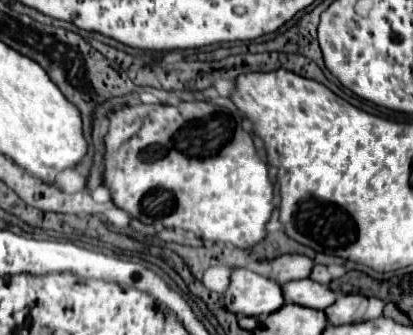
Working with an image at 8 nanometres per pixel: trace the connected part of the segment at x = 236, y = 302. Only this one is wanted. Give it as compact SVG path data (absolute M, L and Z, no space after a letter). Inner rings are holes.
M249 268L233 270L231 286L225 292L225 306L235 314L265 318L285 304L283 288Z

